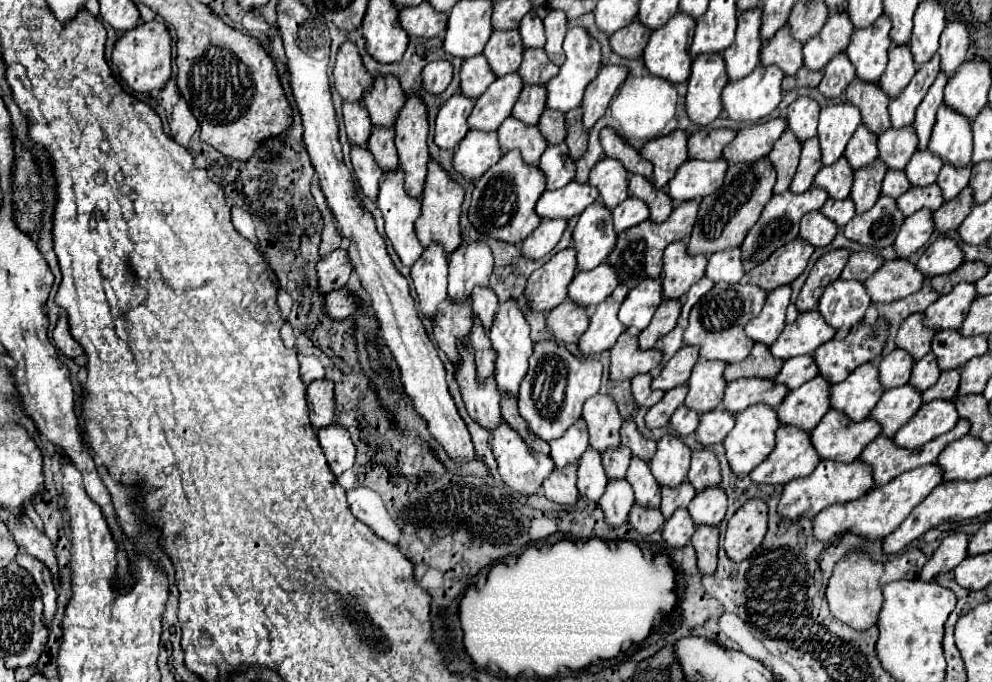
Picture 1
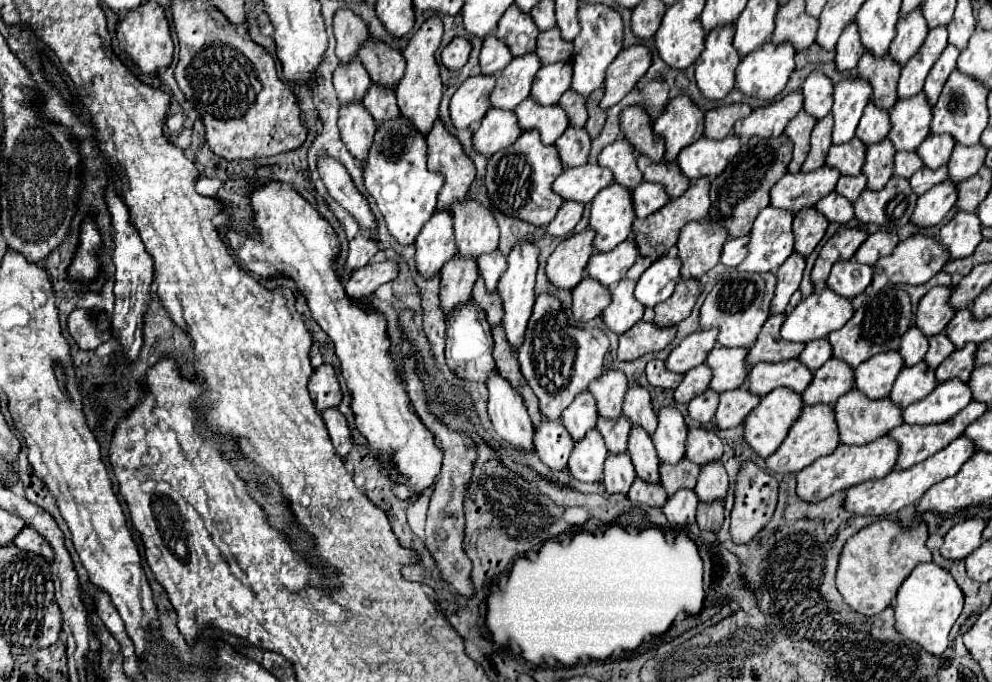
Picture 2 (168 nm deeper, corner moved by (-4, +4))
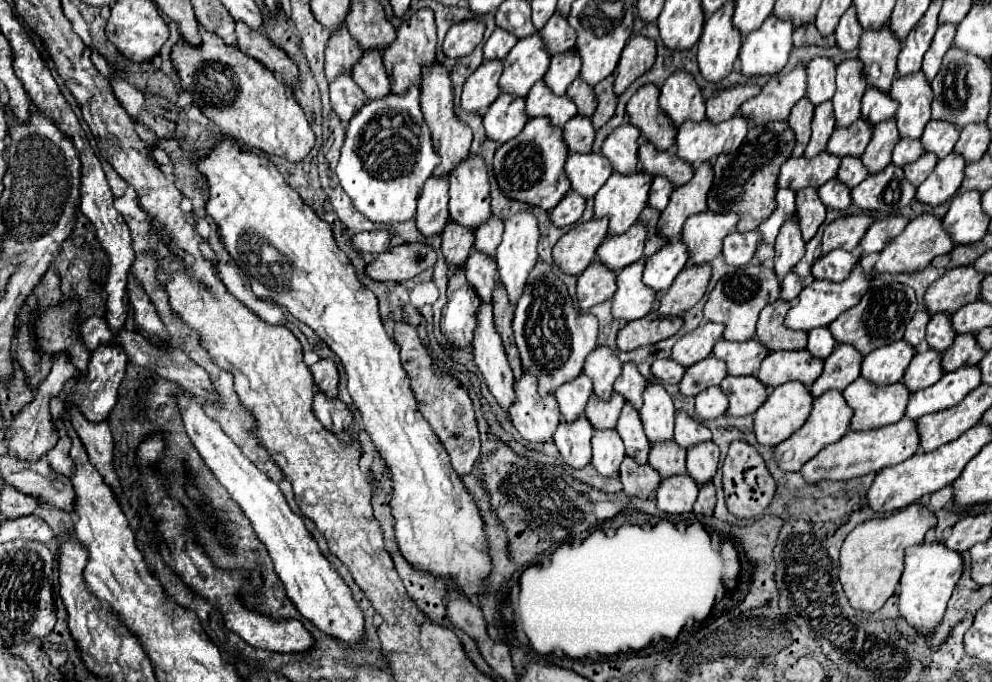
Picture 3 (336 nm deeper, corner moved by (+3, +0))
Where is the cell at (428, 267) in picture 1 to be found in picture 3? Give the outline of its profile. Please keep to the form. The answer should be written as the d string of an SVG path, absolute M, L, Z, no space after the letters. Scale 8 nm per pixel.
M448 175L430 177L424 183L422 195L418 199L416 223L418 231L428 239L436 233L442 233L444 223L448 219Z

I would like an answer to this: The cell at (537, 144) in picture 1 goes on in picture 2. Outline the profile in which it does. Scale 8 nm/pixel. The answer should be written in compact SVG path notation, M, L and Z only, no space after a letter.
M527 97L523 103L515 107L515 115L521 131L537 129L541 133L543 145L553 145L569 125L565 119L565 111L561 111L561 107L541 107L533 103L531 97Z

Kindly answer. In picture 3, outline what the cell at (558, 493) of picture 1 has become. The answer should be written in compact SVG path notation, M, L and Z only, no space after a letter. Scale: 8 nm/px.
M522 371L522 377L518 377L514 381L514 393L516 393L516 399L514 403L510 405L510 419L514 423L514 427L520 431L520 435L526 439L526 441L532 441L532 443L538 443L538 441L550 441L562 415L560 415L560 409L558 409L558 401L552 393L548 395L540 395L538 393L538 379L530 373L530 371Z

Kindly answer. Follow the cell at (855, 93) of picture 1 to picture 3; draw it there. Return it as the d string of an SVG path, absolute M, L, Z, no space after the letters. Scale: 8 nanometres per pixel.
M888 25L878 31L866 29L860 37L858 59L864 63L866 81L872 87L880 87L884 91L890 89L890 83L896 77L896 57L900 53L902 43L894 37Z

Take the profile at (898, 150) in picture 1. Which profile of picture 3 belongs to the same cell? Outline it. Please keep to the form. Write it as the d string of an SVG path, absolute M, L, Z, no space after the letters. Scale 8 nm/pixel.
M922 71L894 79L890 89L892 99L900 103L896 111L898 131L902 137L918 139L924 131L924 125L930 121L930 103L932 91Z

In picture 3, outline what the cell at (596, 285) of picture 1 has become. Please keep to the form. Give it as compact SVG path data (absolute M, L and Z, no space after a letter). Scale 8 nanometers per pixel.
M636 221L628 231L620 235L608 235L598 247L598 259L612 269L614 273L622 271L626 265L644 257L648 225L644 221Z

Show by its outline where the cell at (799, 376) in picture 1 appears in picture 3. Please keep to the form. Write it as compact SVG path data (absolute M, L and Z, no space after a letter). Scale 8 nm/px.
M816 327L808 335L808 349L812 351L814 357L826 359L836 347L836 339L832 337L828 327Z

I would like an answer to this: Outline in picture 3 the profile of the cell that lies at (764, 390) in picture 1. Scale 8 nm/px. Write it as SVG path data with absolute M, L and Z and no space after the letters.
M808 349L800 351L772 351L760 365L758 379L768 387L778 387L786 381L800 381L812 385L824 369L824 361L814 357Z

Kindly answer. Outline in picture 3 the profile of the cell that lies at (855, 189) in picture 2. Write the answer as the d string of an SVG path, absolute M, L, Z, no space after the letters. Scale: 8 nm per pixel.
M846 155L846 157L842 157L836 177L842 179L842 183L846 183L848 187L856 187L862 179L866 179L866 175L868 175L868 169L864 167L862 159Z

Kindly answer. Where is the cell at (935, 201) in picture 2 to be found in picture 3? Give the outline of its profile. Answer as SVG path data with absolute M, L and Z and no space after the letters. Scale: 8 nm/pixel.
M952 151L948 157L940 159L934 171L926 177L926 181L920 183L920 187L916 189L916 199L932 207L944 203L960 189L960 183L964 179L964 167L964 157Z

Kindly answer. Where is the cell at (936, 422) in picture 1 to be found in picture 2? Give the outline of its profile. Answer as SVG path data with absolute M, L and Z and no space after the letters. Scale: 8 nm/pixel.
M951 379L949 383L937 385L929 397L903 409L903 423L907 425L939 425L957 415L965 405L971 403L967 383Z

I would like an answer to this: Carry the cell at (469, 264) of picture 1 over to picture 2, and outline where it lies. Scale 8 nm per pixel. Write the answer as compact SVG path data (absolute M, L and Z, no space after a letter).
M471 199L457 203L453 209L457 255L477 261L481 255L493 253L499 243L499 227L493 213Z

